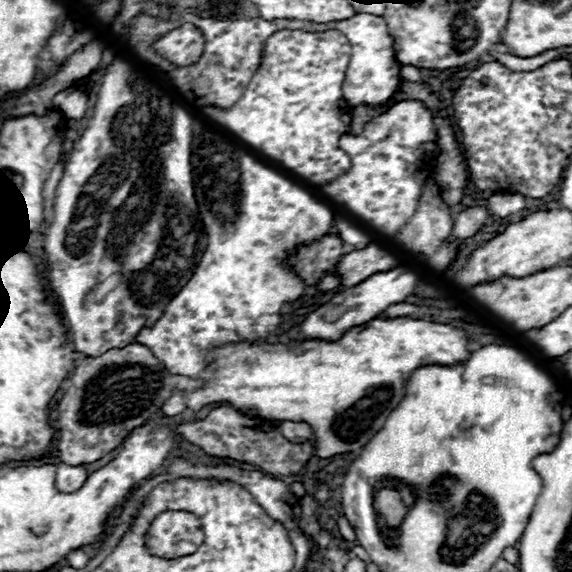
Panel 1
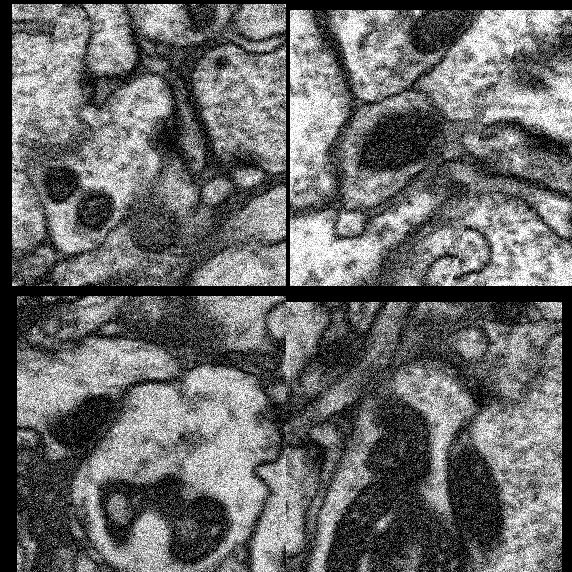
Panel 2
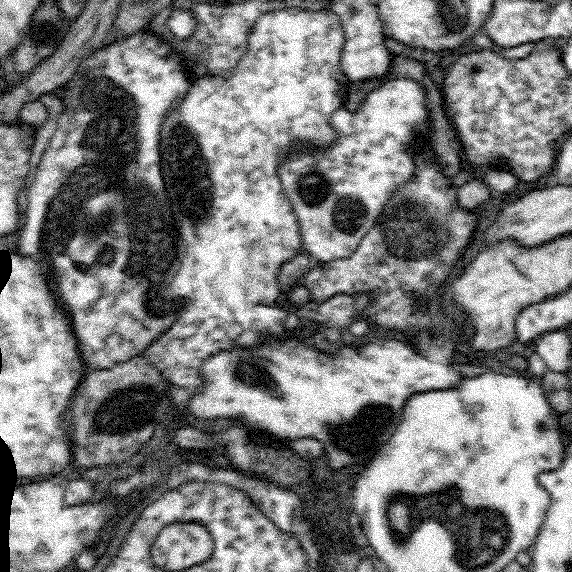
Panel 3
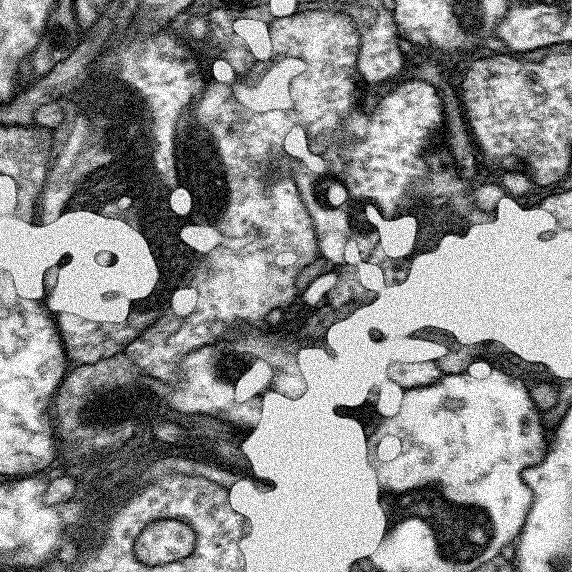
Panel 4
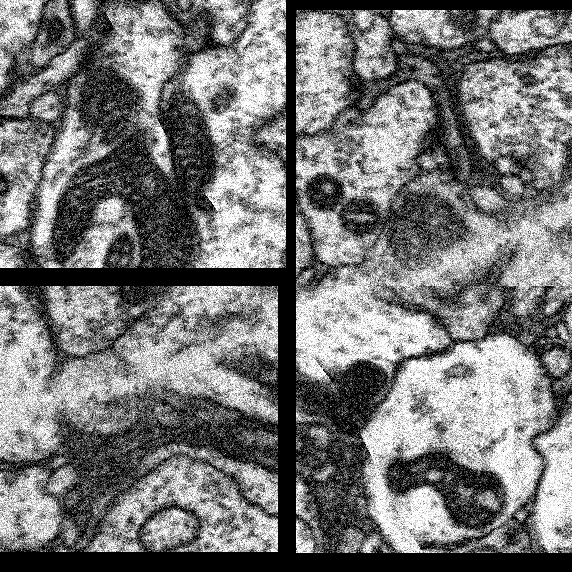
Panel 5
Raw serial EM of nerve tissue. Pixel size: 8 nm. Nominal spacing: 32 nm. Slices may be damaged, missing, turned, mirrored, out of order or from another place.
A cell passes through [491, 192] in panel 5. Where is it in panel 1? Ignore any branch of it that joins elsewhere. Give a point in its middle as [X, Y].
[469, 222]

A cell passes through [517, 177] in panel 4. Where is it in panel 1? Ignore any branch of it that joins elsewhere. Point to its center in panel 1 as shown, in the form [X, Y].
[505, 205]

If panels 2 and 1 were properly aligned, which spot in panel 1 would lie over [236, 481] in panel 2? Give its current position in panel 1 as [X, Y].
[510, 475]

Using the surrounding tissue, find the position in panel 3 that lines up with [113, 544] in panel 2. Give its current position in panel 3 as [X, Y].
[396, 552]

